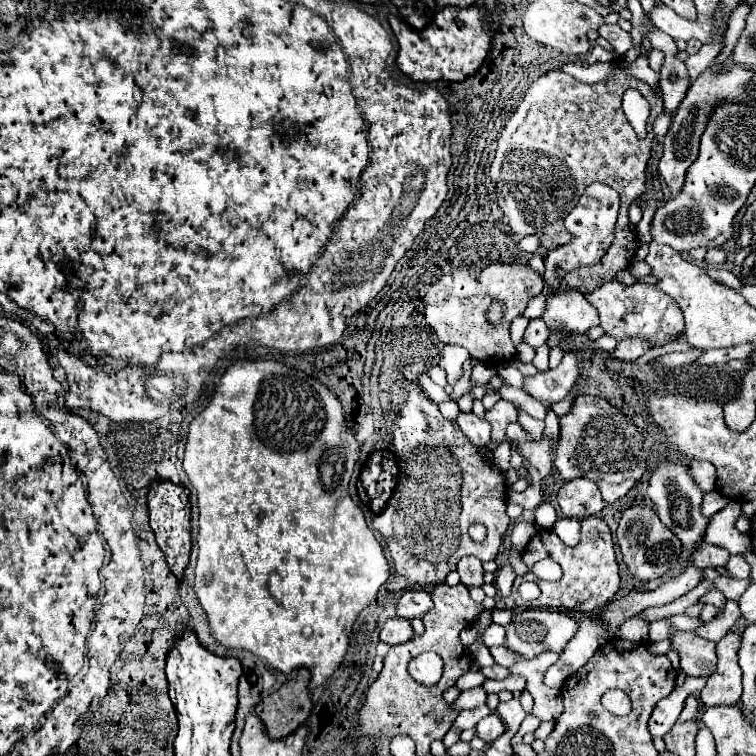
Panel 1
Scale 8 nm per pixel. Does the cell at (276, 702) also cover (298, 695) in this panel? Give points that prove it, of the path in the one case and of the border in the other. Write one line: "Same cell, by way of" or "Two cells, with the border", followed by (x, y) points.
Same cell, by way of (287, 700)

